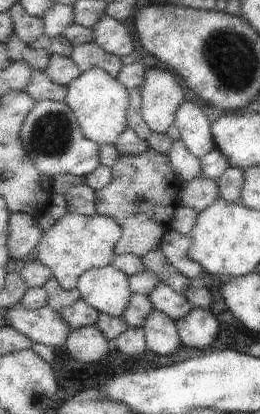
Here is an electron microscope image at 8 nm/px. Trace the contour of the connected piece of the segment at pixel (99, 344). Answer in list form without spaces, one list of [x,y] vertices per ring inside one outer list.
[[[95,325],[72,330],[65,345],[67,353],[82,363],[96,363],[112,349],[110,341]]]

